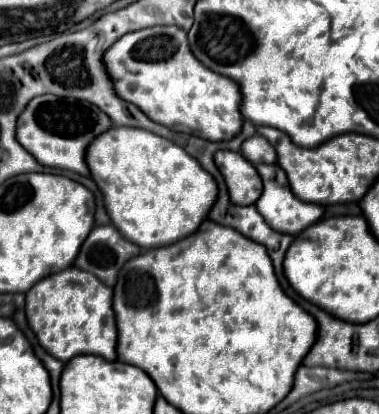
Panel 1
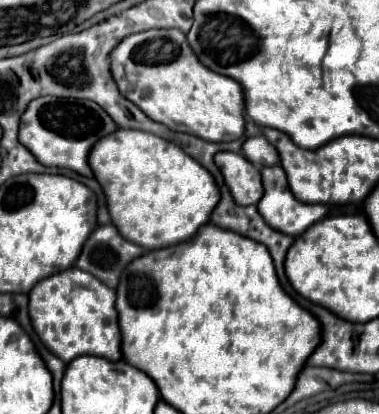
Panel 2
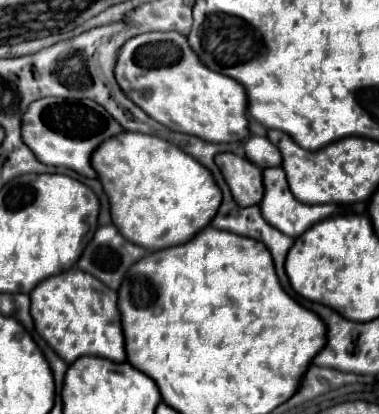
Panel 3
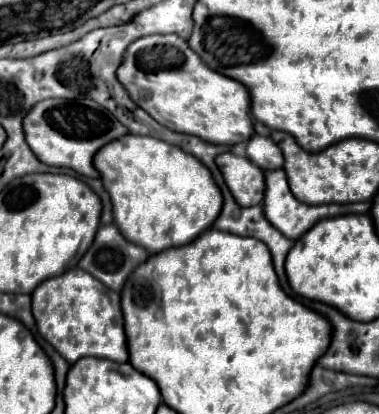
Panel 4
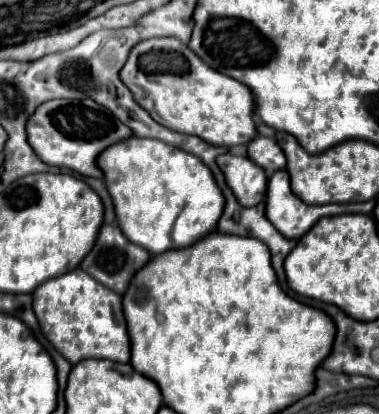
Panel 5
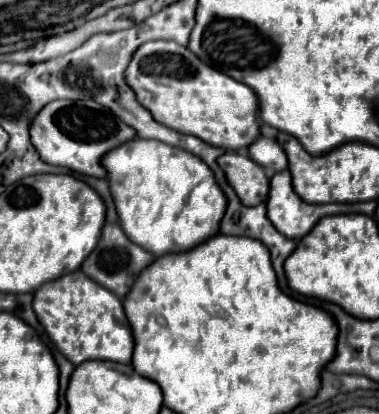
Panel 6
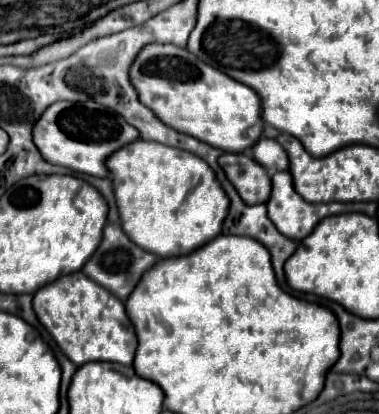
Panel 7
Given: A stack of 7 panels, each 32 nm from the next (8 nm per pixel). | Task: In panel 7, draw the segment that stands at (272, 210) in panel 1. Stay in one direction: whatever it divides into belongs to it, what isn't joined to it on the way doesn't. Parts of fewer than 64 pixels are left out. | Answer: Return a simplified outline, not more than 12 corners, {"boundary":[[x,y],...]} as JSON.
{"boundary":[[290,172],[272,176],[268,218],[290,240],[354,204],[310,204]]}

